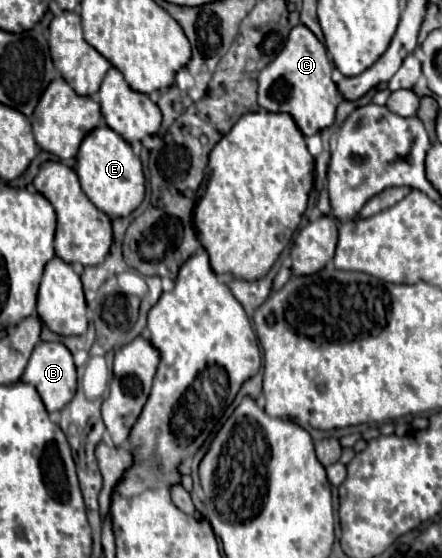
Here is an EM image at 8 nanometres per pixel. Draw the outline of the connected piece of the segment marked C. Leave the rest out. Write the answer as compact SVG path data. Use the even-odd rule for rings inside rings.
M300 23L290 31L284 49L258 75L258 105L266 111L290 113L306 137L334 123L338 87L332 81L332 63L324 43L306 25Z

